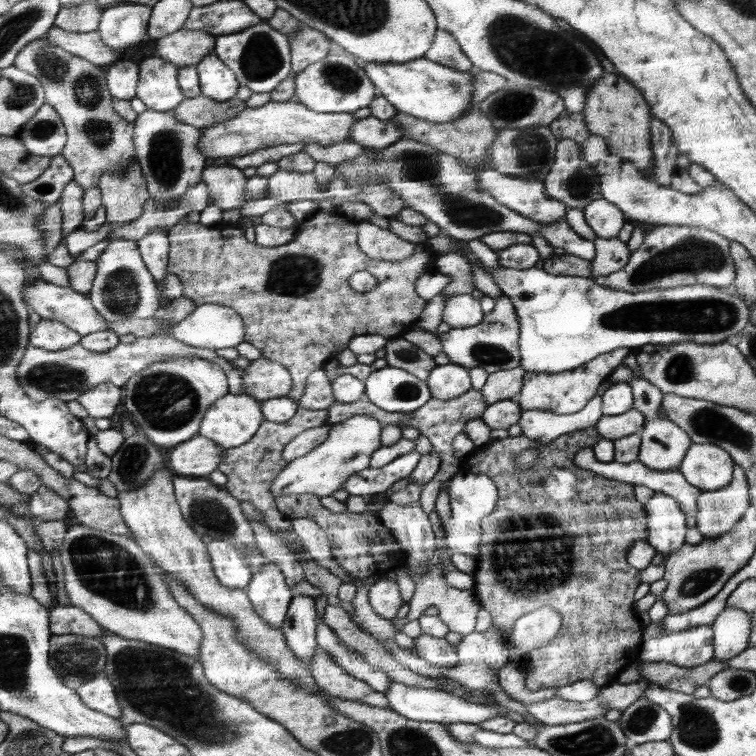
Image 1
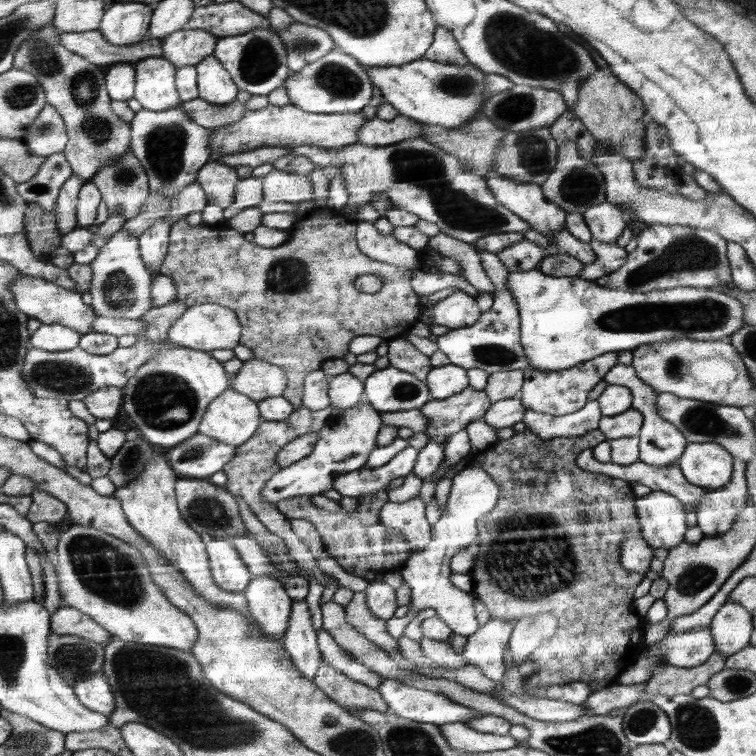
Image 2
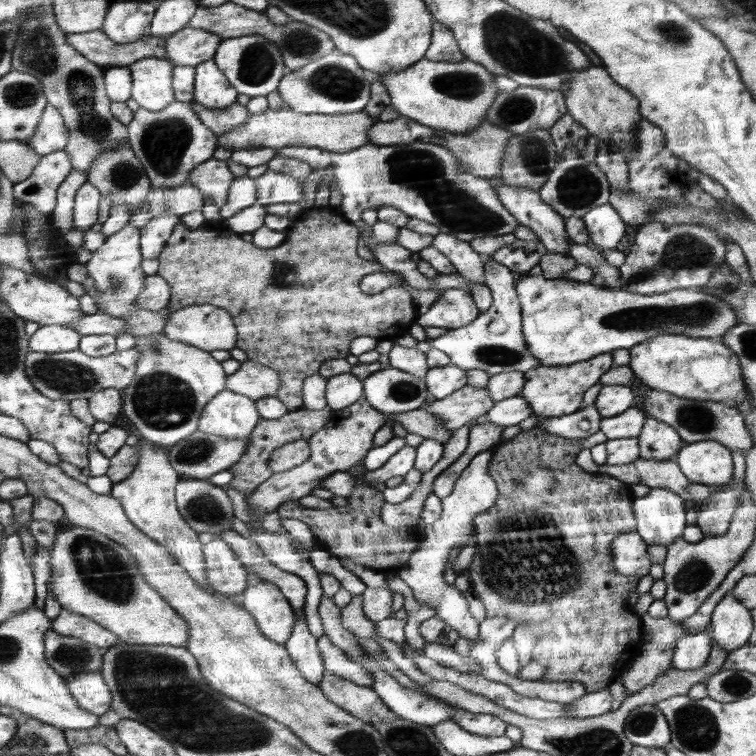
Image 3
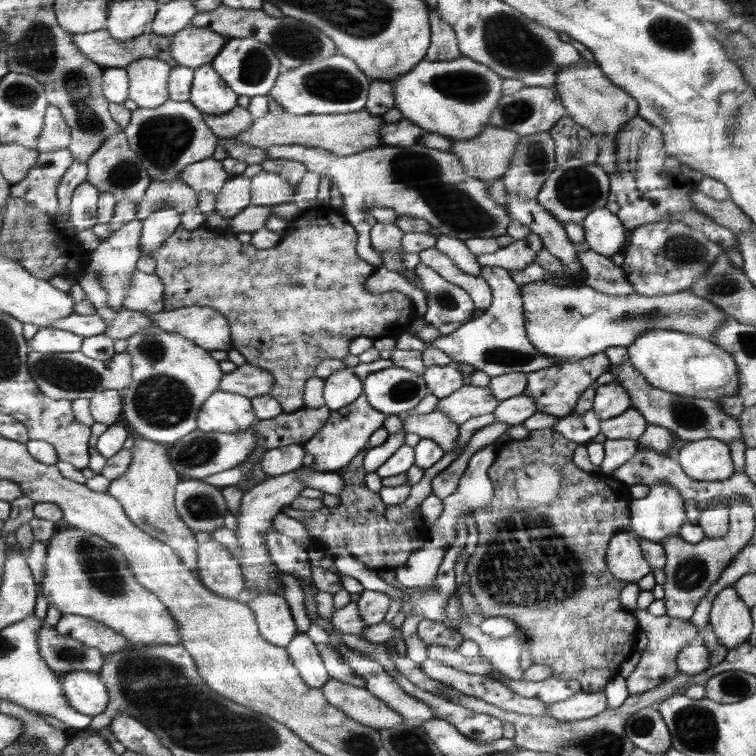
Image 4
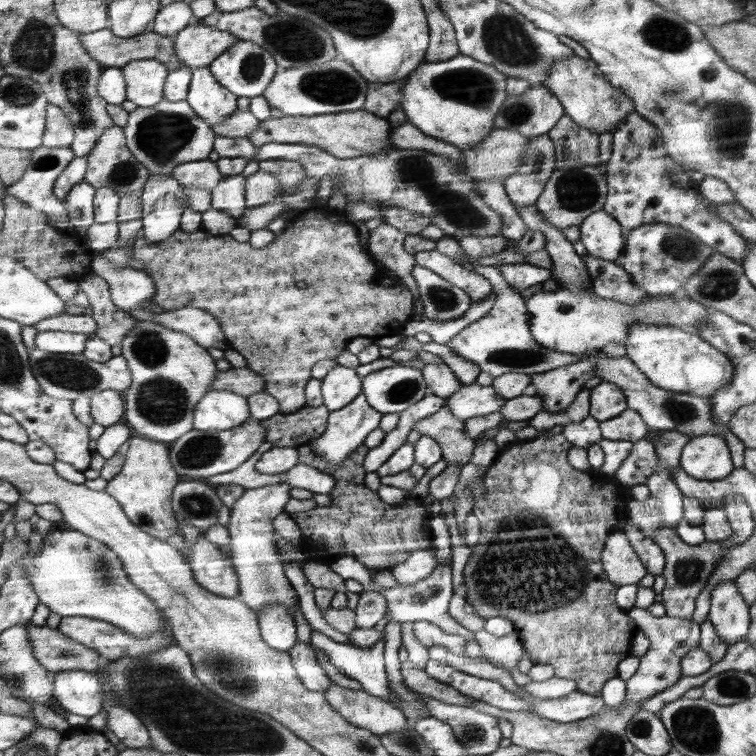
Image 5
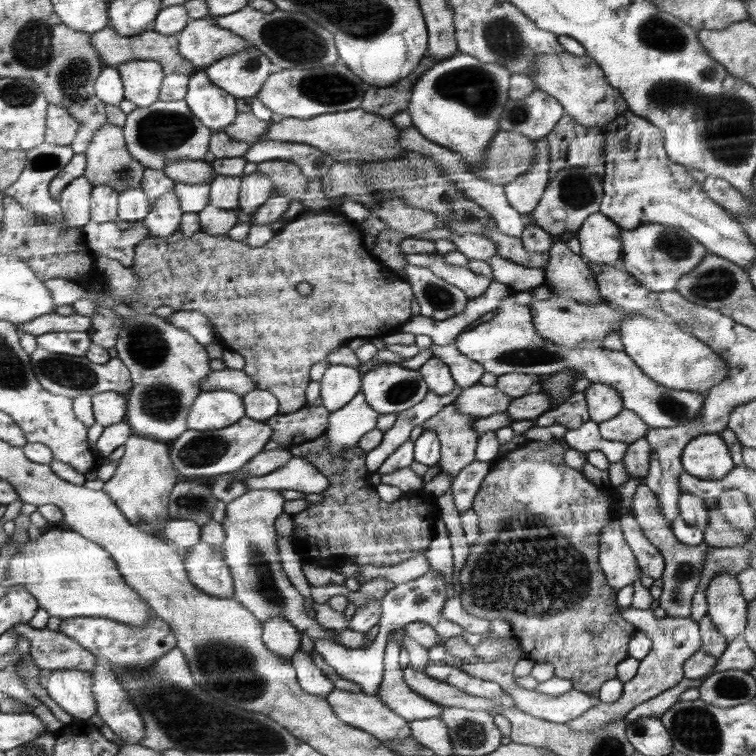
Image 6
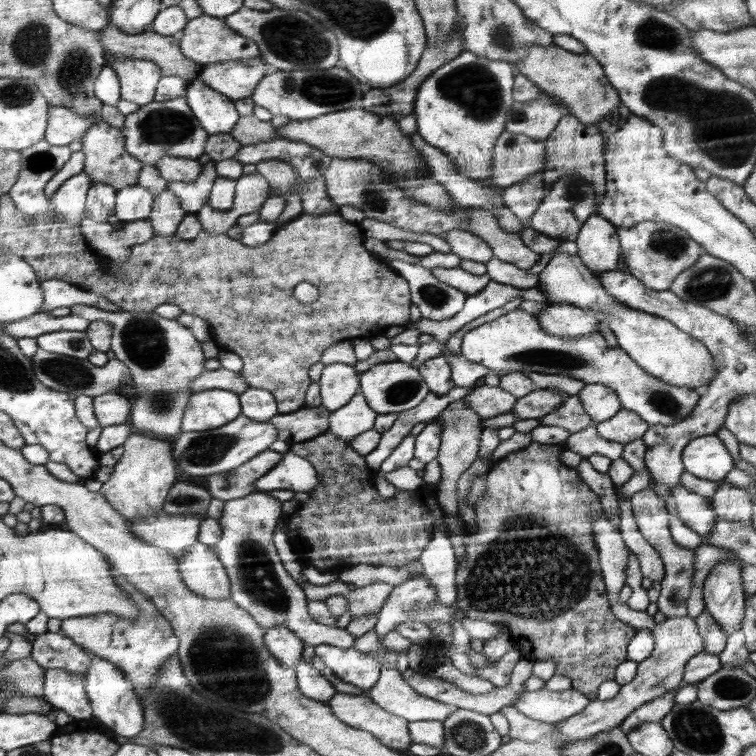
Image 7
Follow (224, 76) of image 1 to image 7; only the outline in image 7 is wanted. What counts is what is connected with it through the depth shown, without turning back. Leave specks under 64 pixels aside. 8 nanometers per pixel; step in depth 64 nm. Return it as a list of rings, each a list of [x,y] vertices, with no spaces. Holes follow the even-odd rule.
[[[201,74],[191,81],[187,96],[197,118],[211,136],[230,133],[236,127],[240,113],[235,101],[206,85]]]

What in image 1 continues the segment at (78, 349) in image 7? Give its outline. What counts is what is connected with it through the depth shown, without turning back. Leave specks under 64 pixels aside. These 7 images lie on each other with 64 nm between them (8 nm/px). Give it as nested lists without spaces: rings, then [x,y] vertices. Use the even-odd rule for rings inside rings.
[[[44,319],[37,324],[31,344],[40,348],[62,350],[80,344],[85,336],[60,320]]]

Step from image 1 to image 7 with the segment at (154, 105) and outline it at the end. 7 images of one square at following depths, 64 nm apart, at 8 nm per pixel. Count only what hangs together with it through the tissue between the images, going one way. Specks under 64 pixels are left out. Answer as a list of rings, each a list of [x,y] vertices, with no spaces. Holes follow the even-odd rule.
[[[120,58],[113,60],[112,67],[122,81],[122,98],[148,106],[156,101],[158,88],[165,77],[161,65],[153,60]]]

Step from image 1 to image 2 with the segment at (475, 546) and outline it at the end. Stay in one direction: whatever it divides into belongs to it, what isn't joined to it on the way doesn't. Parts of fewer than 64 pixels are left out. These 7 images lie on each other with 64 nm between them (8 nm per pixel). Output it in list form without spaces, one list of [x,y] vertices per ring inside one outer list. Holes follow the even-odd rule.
[[[472,461],[461,471],[458,471],[452,479],[452,488],[446,509],[441,511],[438,522],[432,524],[432,538],[428,546],[422,552],[416,552],[408,558],[399,573],[411,590],[408,614],[404,618],[392,618],[386,621],[387,632],[394,639],[403,637],[406,626],[414,619],[422,609],[432,608],[437,617],[452,633],[470,637],[479,628],[474,607],[474,598],[470,592],[458,589],[450,582],[452,575],[450,563],[454,554],[464,550],[471,544],[478,543],[477,522],[480,516],[488,514],[498,502],[499,488],[494,479],[484,470],[478,462]]]

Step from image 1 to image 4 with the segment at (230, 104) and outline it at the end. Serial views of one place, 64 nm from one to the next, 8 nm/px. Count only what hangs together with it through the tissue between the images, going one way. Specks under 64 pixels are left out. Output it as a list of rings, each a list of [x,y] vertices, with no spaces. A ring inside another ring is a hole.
[[[236,106],[232,111],[228,111],[219,116],[203,114],[205,124],[213,130],[217,136],[222,136],[222,139],[233,138],[240,132],[247,130],[252,125],[252,116],[248,109]]]

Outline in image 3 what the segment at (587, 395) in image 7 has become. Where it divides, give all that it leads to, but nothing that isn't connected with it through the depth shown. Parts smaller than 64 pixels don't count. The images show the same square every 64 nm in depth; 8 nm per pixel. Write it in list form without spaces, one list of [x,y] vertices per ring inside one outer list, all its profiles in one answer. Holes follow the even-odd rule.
[[[624,385],[603,386],[597,397],[595,406],[602,418],[613,417],[629,411],[636,400],[633,389]]]

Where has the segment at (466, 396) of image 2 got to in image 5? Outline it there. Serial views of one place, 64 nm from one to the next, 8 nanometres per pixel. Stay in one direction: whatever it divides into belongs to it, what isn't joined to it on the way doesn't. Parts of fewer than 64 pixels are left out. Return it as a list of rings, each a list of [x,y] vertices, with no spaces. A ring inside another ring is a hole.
[[[475,382],[462,386],[456,394],[446,401],[447,408],[462,420],[482,416],[494,411],[500,411],[506,399],[498,396],[492,386],[480,386]]]

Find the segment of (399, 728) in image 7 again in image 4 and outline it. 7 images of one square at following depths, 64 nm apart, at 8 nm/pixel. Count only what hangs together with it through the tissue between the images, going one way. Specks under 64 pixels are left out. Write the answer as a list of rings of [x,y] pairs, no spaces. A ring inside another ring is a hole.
[[[331,677],[320,689],[331,705],[336,705],[352,719],[374,729],[394,727],[404,721],[403,716],[389,708],[385,701],[374,696],[369,689],[345,684]]]

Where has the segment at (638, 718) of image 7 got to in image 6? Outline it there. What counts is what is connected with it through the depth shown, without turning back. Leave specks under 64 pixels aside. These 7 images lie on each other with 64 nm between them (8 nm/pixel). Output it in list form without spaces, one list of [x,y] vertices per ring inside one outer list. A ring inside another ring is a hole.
[[[702,676],[696,680],[684,678],[676,687],[669,688],[668,691],[664,691],[653,699],[634,707],[626,716],[626,724],[630,725],[632,721],[640,718],[642,715],[653,716],[659,719],[670,707],[674,706],[674,703],[680,700],[682,692],[686,692],[688,688],[700,687],[706,678],[707,676]]]

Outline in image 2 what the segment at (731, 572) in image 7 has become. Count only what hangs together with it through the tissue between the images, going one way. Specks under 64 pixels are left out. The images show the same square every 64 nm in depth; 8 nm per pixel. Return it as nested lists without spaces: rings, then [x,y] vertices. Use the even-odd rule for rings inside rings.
[[[728,600],[708,628],[713,632],[718,654],[724,658],[732,656],[750,646],[754,628],[752,612]]]

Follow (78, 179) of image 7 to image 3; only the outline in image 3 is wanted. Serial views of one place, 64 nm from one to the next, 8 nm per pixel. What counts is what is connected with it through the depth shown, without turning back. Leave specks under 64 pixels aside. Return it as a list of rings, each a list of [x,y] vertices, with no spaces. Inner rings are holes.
[[[90,182],[82,186],[77,197],[77,206],[74,212],[76,229],[87,231],[99,222],[103,198],[98,186]]]

